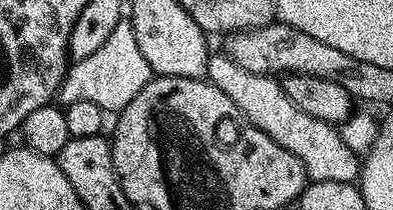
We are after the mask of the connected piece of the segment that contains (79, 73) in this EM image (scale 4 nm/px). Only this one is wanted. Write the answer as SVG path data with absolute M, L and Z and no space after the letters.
M123 19L90 57L79 59L69 66L64 83L58 92L58 99L64 105L78 100L90 100L105 111L119 111L151 78L149 63L138 49L132 24L129 20Z

